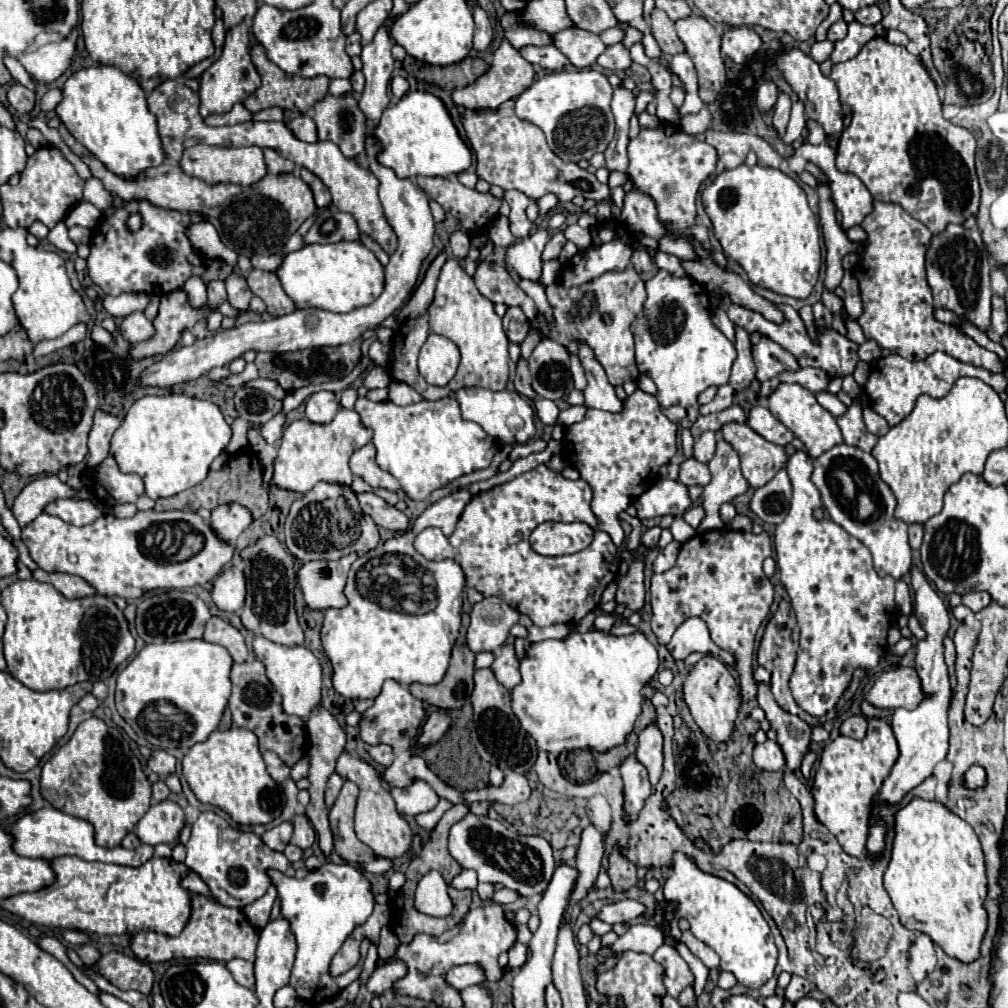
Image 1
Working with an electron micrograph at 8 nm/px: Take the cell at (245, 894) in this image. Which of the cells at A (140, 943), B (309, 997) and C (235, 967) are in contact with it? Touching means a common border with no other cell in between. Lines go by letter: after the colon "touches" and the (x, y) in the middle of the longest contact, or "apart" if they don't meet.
A: touches (225, 905)
B: touches (276, 869)
C: apart

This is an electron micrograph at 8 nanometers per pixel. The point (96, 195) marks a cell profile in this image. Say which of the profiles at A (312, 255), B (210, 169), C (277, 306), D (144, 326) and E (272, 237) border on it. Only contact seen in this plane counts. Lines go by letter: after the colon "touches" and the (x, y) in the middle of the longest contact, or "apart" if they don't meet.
A: apart
B: apart
C: apart
D: apart
E: touches (103, 185)

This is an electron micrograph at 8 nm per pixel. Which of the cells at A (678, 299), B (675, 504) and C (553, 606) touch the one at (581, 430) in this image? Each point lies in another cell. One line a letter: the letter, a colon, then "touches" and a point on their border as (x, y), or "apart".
A: touches (658, 402)
B: touches (646, 490)
C: touches (596, 516)

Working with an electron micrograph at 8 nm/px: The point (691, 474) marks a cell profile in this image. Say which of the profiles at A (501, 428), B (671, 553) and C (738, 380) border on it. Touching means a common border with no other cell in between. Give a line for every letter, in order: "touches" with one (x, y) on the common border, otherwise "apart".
A: apart
B: apart
C: apart

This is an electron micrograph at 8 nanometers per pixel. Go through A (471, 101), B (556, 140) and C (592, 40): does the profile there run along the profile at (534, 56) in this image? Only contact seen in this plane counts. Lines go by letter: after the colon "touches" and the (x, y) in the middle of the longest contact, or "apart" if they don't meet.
A: touches (524, 58)
B: touches (559, 70)
C: touches (563, 54)

